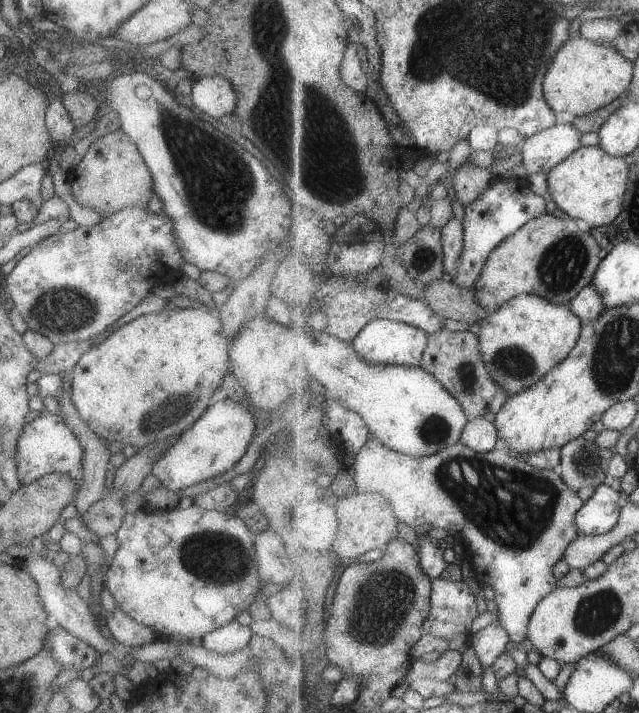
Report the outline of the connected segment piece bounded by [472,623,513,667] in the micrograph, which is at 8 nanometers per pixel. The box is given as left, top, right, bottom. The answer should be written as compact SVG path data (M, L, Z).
M501 623L485 627L484 630L474 634L472 640L474 647L483 654L483 665L486 667L493 667L513 641L510 632Z

